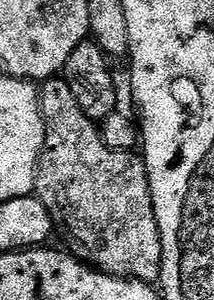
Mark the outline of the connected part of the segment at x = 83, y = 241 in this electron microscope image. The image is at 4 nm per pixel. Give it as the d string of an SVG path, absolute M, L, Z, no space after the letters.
M64 76L40 82L37 98L45 134L35 196L52 215L56 236L65 240L64 248L100 273L160 282L163 251L144 160L136 152L115 151L103 143L98 122L83 115Z

